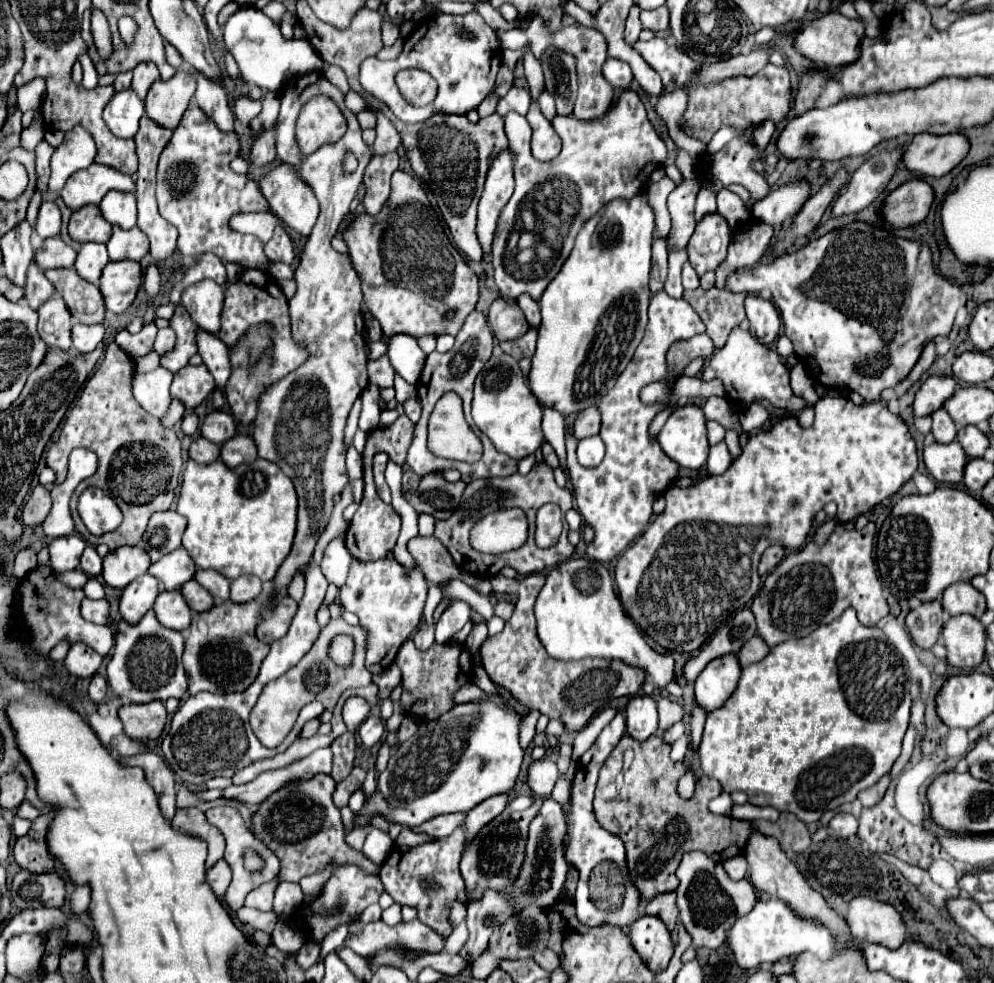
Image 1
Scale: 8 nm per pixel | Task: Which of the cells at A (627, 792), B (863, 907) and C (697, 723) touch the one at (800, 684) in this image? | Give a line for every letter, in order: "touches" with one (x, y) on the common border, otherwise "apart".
A: touches (797, 817)
B: apart
C: touches (702, 732)

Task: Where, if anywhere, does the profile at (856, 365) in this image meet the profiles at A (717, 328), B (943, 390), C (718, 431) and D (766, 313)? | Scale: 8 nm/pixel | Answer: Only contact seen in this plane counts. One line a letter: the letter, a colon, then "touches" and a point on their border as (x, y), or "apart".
A: touches (736, 292)
B: apart
C: apart
D: touches (777, 310)

